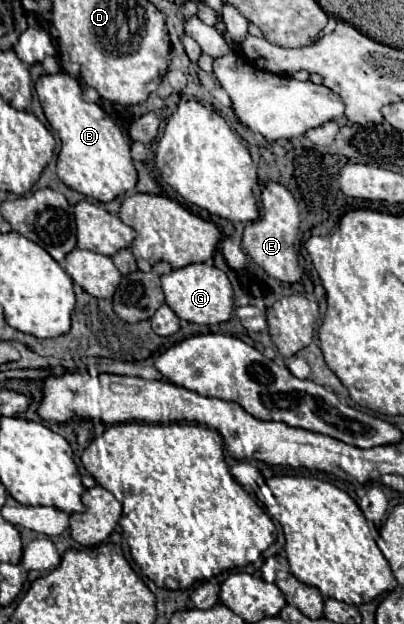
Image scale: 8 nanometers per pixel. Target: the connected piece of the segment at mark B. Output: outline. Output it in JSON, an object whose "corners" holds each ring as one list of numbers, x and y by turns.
{"corners":[[67,73,43,75,35,85,35,91,49,125,61,139,61,151,57,157,59,179,69,189,101,203,109,203,123,193,135,191,137,171,131,161,131,141,97,103,81,99,77,79]]}

